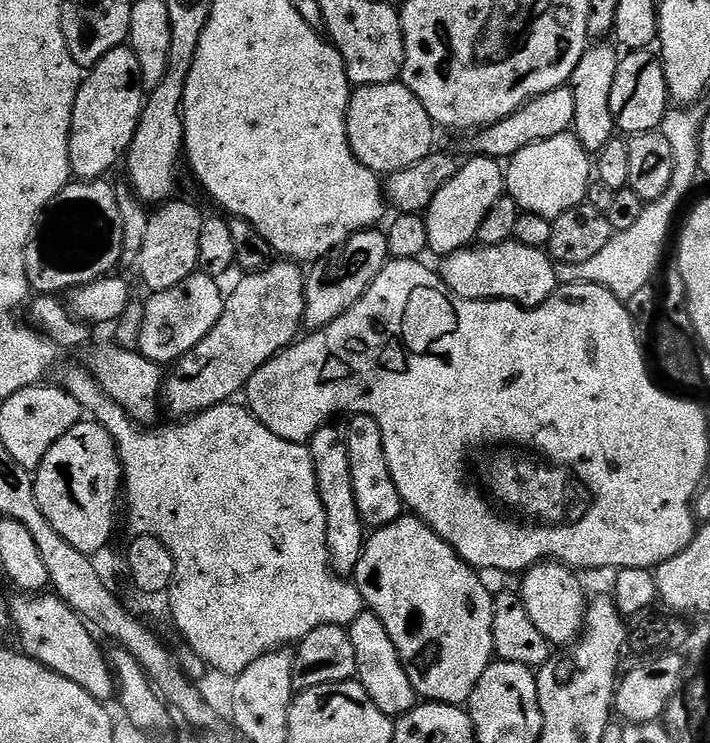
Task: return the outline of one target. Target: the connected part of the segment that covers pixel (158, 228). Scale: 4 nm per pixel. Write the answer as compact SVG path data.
M173 198L159 205L146 222L146 235L134 268L135 271L140 271L140 280L148 287L149 293L170 290L178 286L178 282L190 278L200 267L198 242L206 216L190 201L180 199Z

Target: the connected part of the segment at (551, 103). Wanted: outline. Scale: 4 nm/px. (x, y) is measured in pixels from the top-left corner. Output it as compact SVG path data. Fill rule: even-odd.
M568 86L555 88L541 96L527 100L514 114L502 118L502 122L481 128L475 133L477 156L490 156L501 162L507 161L518 150L526 150L534 142L546 142L546 138L558 138L558 134L569 131L574 120L574 94Z

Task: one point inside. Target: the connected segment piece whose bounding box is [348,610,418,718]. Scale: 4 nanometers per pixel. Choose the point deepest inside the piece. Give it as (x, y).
(379, 670)

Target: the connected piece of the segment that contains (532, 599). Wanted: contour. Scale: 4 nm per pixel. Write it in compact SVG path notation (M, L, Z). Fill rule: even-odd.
M546 560L535 564L523 573L524 580L518 587L518 594L530 613L534 626L538 626L542 638L546 638L549 645L567 646L580 635L584 628L584 615L588 612L589 597L584 597L584 588L575 571L567 564L557 564L554 560Z

